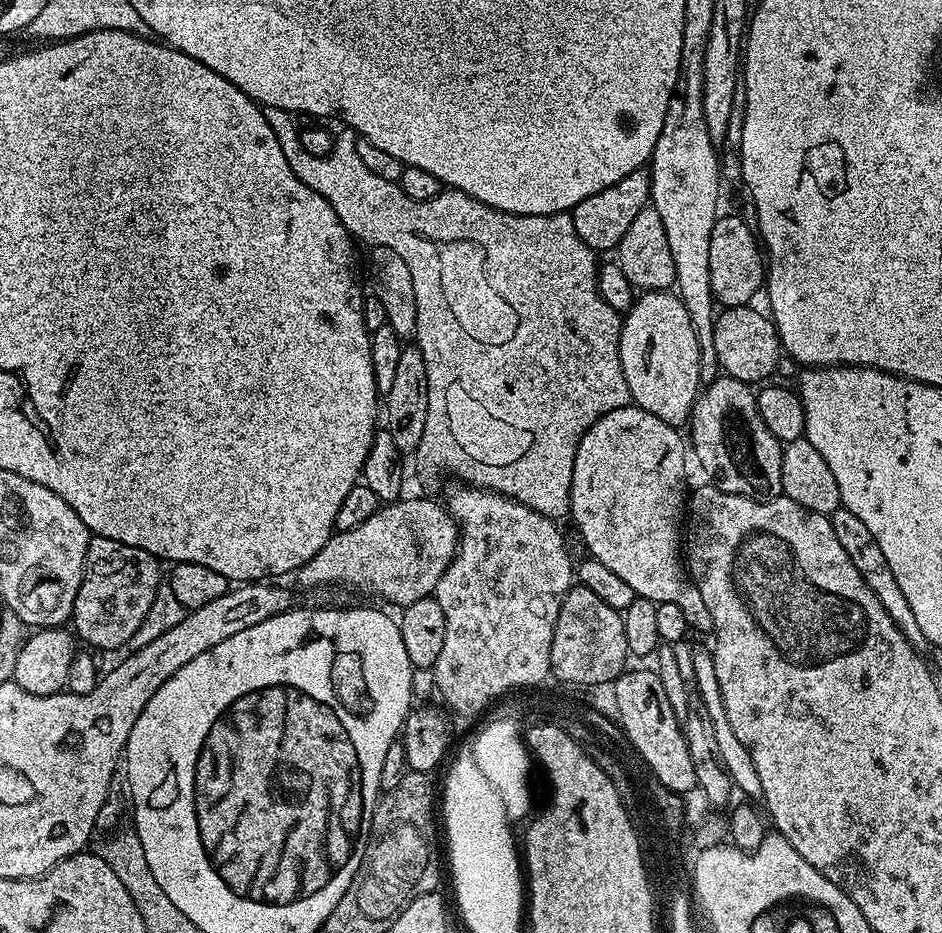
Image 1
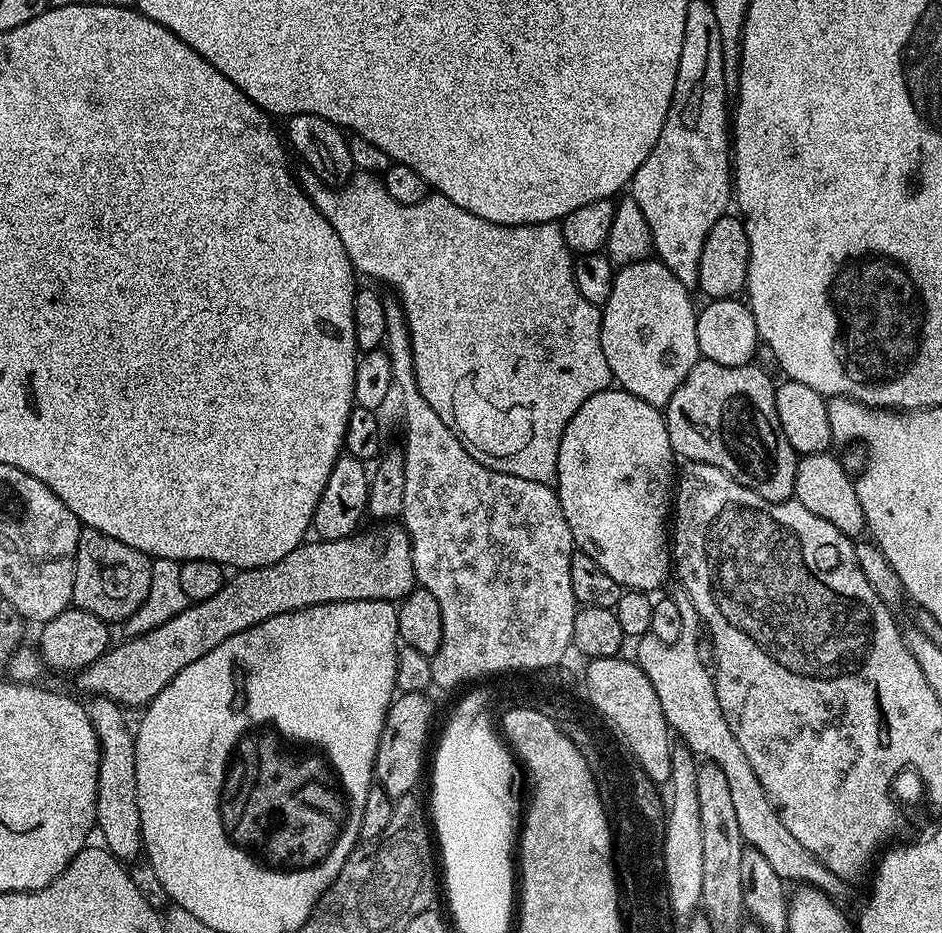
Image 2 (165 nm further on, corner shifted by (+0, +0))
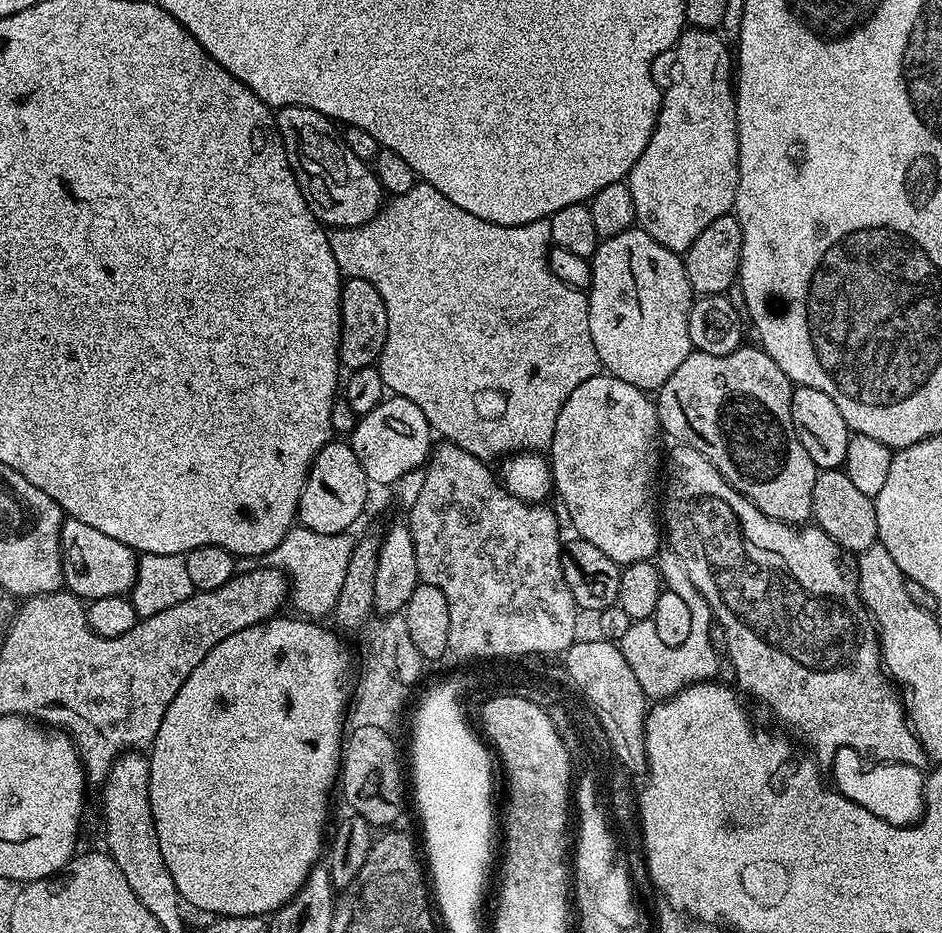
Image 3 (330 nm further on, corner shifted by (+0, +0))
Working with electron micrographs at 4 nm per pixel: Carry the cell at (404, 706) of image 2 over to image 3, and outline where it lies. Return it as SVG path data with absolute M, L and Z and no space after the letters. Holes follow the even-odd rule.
M365 726L352 728L342 748L342 765L340 771L340 787L355 815L366 818L374 828L389 827L402 810L402 772L398 760L398 750L387 730Z

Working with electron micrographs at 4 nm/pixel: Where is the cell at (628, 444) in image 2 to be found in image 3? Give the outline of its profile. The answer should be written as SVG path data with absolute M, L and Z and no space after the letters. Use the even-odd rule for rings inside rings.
M598 374L594 378L586 378L570 398L566 398L566 406L558 414L558 422L554 422L554 438L550 449L550 467L552 469L552 483L555 495L560 495L560 500L564 503L564 508L568 511L568 516L572 519L572 528L579 539L590 542L593 546L598 546L606 558L610 558L621 566L652 560L655 552L662 548L662 528L658 523L658 484L656 488L656 471L662 468L662 452L660 456L660 436L662 429L660 426L660 416L656 413L656 405L653 397L647 391L638 386L630 386L630 382L622 382L622 378L614 378L607 374Z

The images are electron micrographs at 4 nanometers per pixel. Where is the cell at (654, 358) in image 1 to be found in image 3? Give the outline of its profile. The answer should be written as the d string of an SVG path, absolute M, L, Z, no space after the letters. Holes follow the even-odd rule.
M633 226L627 228L622 234L603 237L596 248L596 253L590 258L590 263L592 281L586 290L588 309L590 310L590 338L594 342L594 350L598 350L601 369L607 375L622 378L622 382L630 382L630 386L638 386L645 390L659 390L670 378L670 374L674 374L674 370L678 370L678 366L682 366L682 362L686 362L686 358L694 351L690 342L690 326L688 325L688 315L694 303L694 293L686 278L683 259L677 253L671 252L666 246L659 244L654 238L650 238L650 234L646 234L643 228Z

